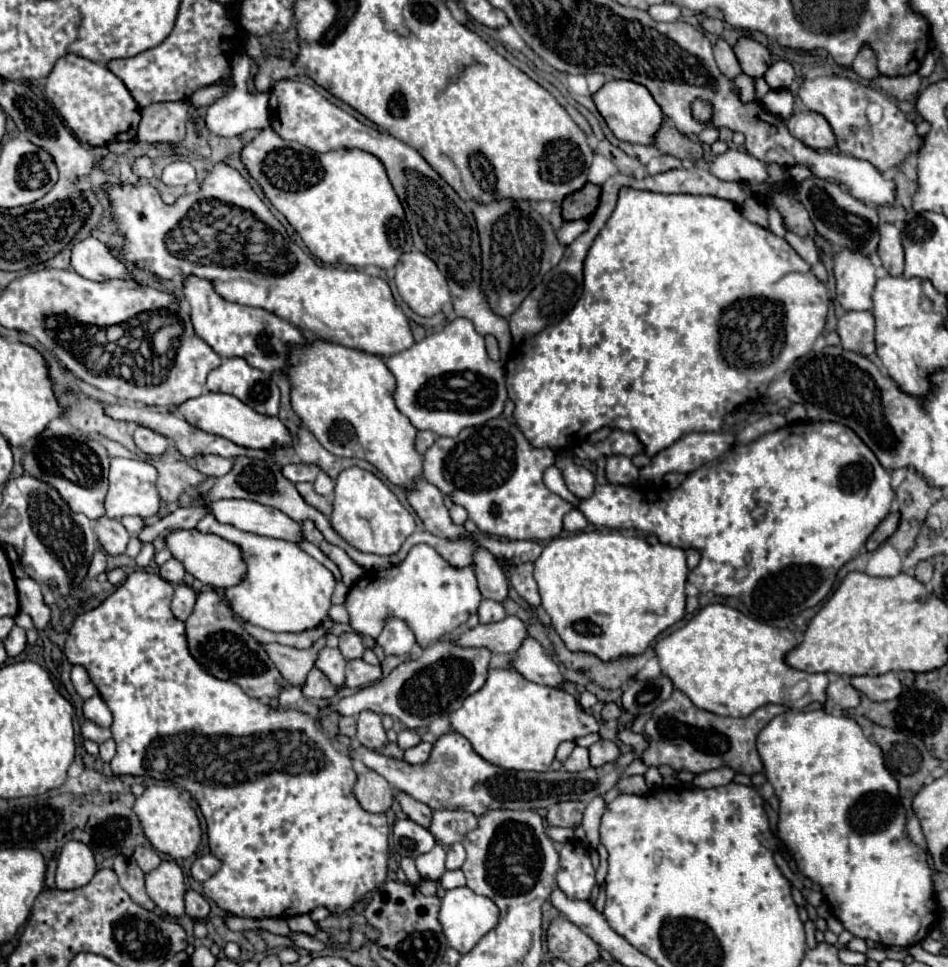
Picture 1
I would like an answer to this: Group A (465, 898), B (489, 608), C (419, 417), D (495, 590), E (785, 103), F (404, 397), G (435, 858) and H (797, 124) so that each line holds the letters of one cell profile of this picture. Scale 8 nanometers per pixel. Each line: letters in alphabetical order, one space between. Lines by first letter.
A
B
C F
D
E
G
H

